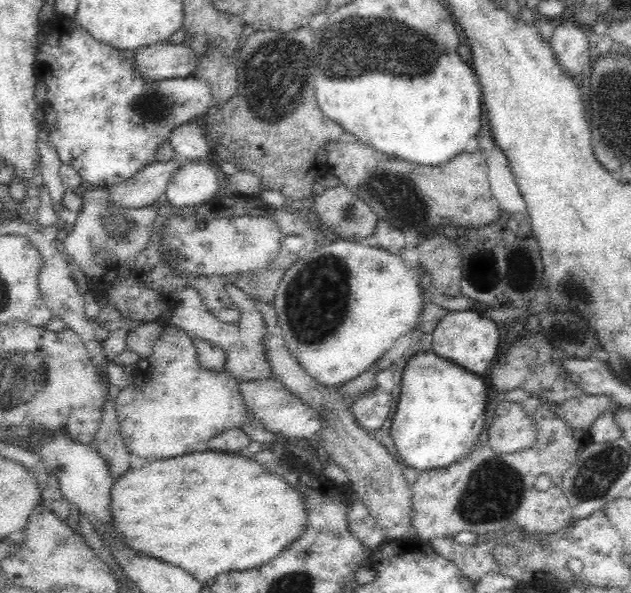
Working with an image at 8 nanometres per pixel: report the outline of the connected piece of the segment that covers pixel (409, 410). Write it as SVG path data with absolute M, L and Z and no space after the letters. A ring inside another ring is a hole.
M427 350L417 352L409 358L403 370L400 387L401 394L393 417L391 438L398 450L397 457L406 467L418 472L448 467L474 449L475 443L488 424L487 418L491 413L490 402L487 399L487 385L479 374L473 374L449 360L439 358L433 350Z

